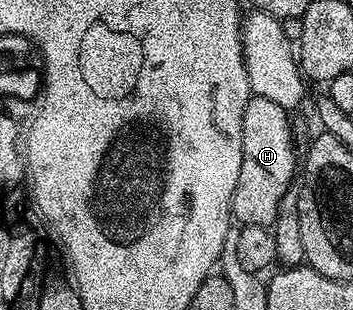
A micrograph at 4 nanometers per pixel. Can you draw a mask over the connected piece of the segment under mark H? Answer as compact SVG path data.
M259 95L250 98L244 109L240 181L236 181L236 193L230 206L233 218L237 222L239 219L239 224L269 228L278 215L284 193L295 182L294 135L290 132L290 119L286 115L289 115L287 108Z

